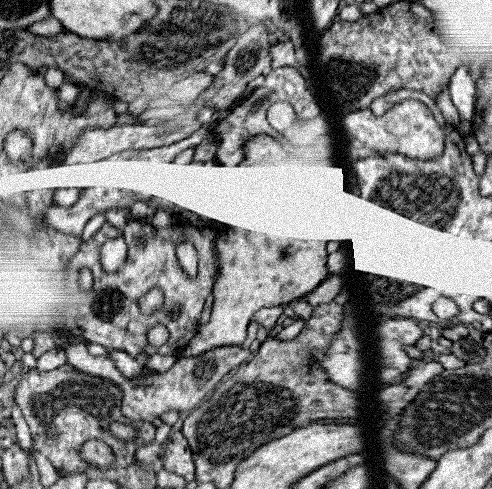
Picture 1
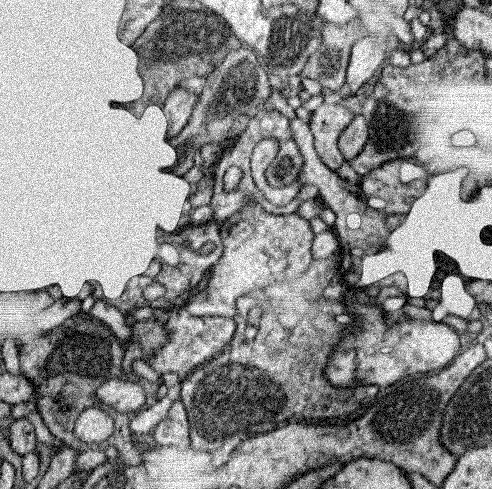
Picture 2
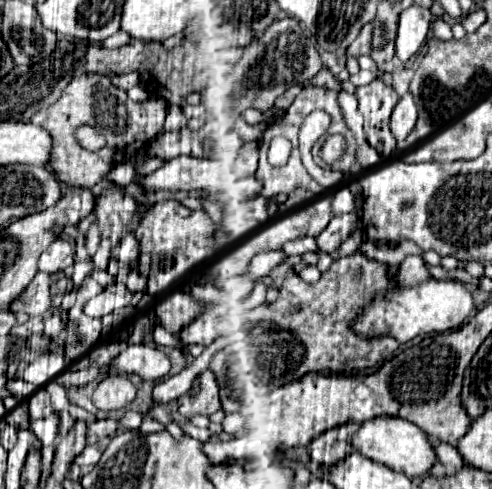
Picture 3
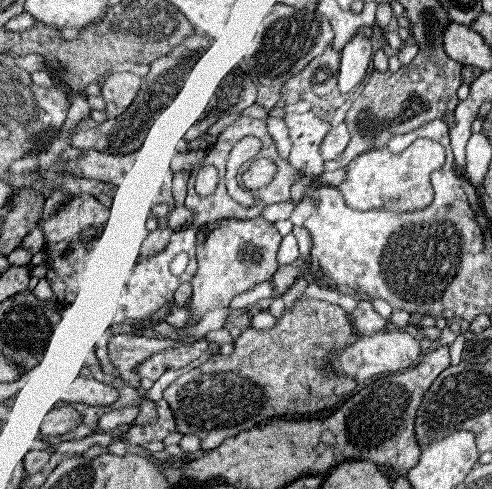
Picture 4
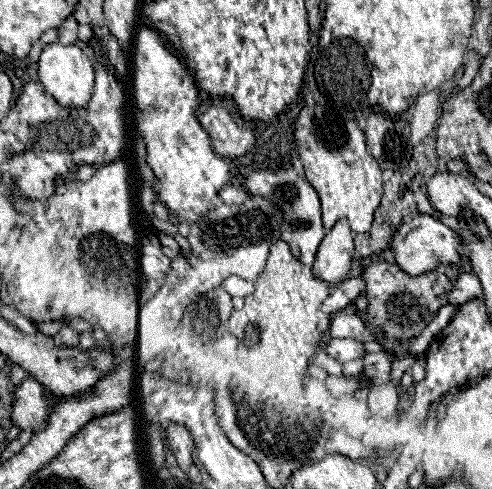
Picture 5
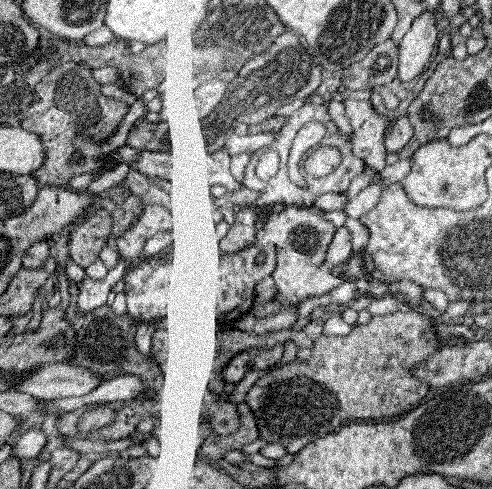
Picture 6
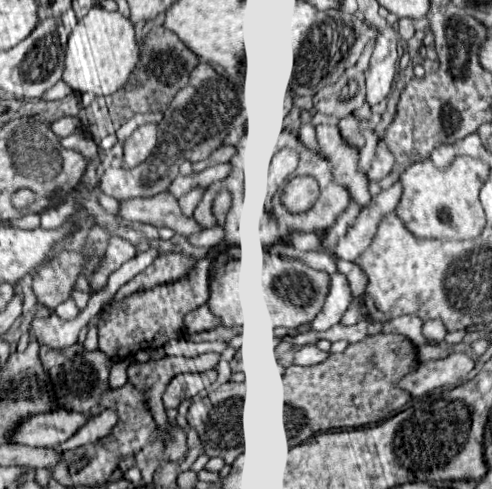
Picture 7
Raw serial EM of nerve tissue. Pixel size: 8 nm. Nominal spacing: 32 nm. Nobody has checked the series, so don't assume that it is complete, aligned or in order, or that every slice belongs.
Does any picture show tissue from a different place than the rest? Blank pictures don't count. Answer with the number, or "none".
5

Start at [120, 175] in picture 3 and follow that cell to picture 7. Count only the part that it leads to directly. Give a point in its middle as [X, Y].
[31, 220]

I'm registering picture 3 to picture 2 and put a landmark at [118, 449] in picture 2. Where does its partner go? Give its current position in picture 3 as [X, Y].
[139, 417]

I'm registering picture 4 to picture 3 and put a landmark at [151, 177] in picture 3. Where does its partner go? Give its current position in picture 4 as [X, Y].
[60, 168]

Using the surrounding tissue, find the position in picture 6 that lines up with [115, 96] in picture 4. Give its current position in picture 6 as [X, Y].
[201, 101]

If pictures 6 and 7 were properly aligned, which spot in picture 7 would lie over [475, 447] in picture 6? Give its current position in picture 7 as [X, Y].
[460, 452]

